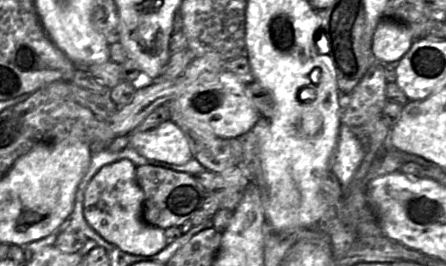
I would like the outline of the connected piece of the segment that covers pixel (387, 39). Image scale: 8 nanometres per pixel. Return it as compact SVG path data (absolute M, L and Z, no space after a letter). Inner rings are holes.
M383 18L374 30L372 51L378 62L398 62L413 42L413 36L404 23Z

